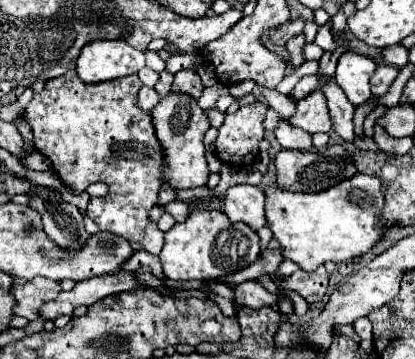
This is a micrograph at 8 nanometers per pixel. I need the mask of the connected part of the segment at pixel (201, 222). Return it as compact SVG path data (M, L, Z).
M198 209L192 211L184 223L176 223L164 235L160 263L168 279L208 281L222 275L232 275L234 271L248 267L250 263L254 263L254 259L258 259L258 253L260 253L260 239L256 231L252 231L244 223L232 225L232 221L226 219L222 211Z

